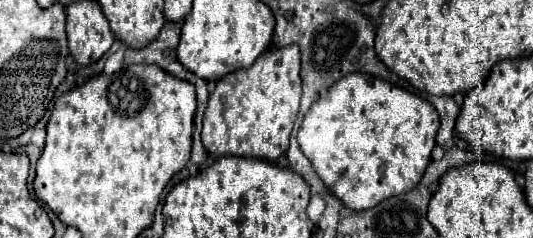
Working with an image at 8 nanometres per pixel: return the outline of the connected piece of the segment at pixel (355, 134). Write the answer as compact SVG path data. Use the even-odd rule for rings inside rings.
M352 73L312 103L300 125L298 143L326 187L346 207L364 211L416 187L430 163L438 127L440 117L428 101L380 77Z

